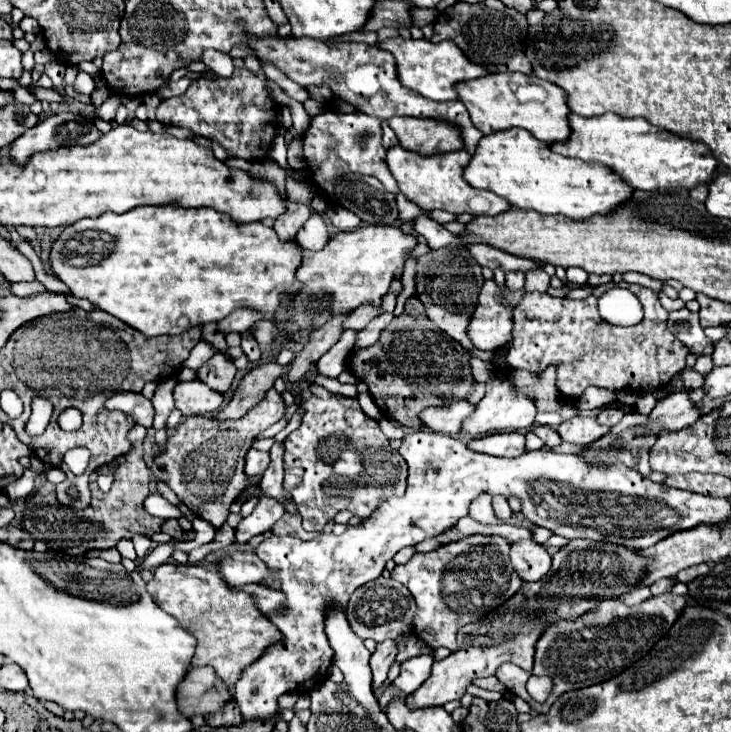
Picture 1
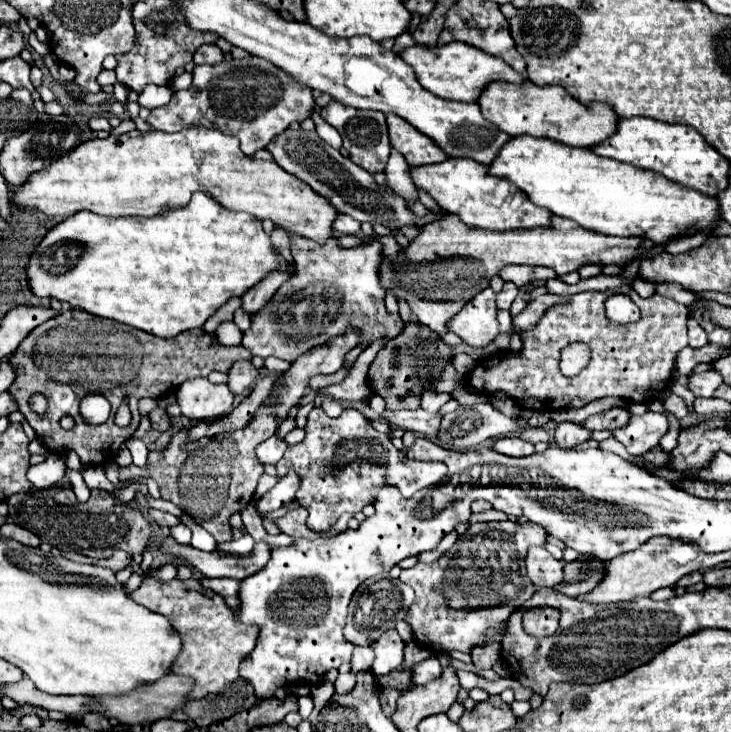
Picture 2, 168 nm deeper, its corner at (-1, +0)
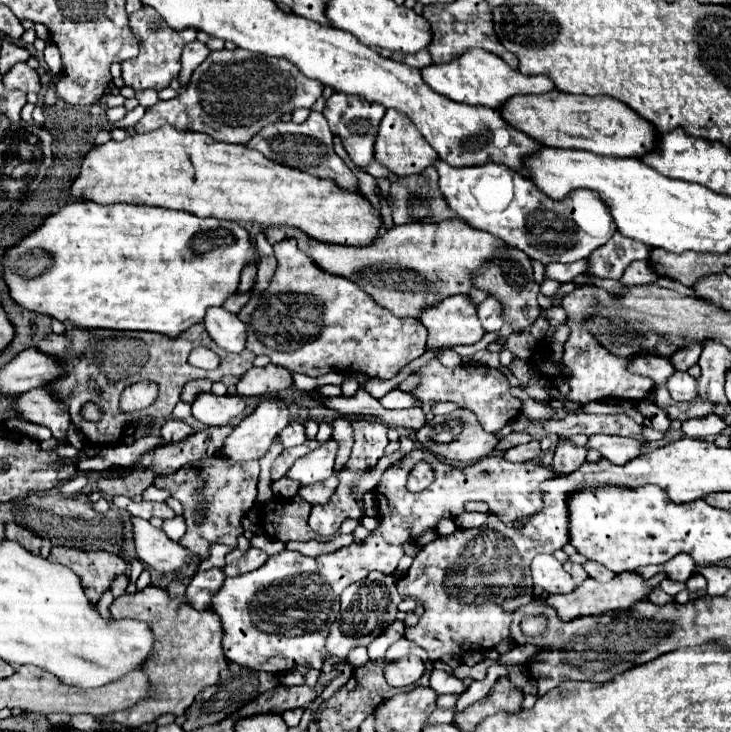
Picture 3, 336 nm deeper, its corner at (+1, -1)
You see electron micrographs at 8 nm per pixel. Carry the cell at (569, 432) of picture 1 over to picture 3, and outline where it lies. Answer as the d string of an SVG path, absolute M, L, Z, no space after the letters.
M560 440L558 442L558 448L556 448L556 454L554 454L554 460L550 464L550 470L556 474L556 476L566 476L566 474L572 474L574 470L578 470L584 462L586 462L586 450L580 448L580 446L574 446L570 444L568 440Z

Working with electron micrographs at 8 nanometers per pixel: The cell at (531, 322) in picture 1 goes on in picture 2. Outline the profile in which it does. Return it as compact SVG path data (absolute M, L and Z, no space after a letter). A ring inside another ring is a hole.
M586 291L574 295L568 305L548 307L532 329L520 331L522 347L518 351L500 351L480 359L468 383L482 393L504 391L520 403L536 401L552 409L584 407L602 397L644 403L660 399L656 395L668 389L676 369L676 355L688 345L688 307L662 295L642 299L634 291L632 301L636 301L642 311L640 321L636 325L610 325L610 321L604 321L604 299L608 293L610 291ZM574 341L590 345L592 359L576 377L564 377L558 369L560 351Z

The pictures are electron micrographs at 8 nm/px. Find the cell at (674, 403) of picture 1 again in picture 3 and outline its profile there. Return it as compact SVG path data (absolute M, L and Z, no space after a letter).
M594 434L588 438L586 444L588 450L598 450L602 458L614 462L616 466L626 464L630 458L636 458L638 454L646 452L646 446L634 438L622 438L622 436L606 436L606 434Z

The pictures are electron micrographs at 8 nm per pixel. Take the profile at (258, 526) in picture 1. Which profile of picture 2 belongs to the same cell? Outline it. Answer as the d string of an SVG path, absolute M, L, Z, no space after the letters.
M288 475L288 477L282 477L274 489L270 489L262 499L256 501L256 511L260 517L266 517L268 513L284 507L284 505L290 505L294 501L294 495L296 495L296 489L300 485L300 479L296 475Z

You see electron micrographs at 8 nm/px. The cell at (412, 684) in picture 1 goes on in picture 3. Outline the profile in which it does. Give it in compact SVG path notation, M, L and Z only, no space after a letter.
M434 670L430 676L430 686L436 694L462 694L466 692L466 684L458 678L454 678L452 674L444 672L444 670Z

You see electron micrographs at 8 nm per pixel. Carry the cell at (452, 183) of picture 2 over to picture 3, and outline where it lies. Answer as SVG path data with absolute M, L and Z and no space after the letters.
M438 160L434 166L438 166L440 190L458 216L476 230L490 232L492 236L502 238L508 246L526 250L532 260L542 264L570 264L588 258L592 250L606 244L617 230L610 210L594 190L580 188L570 192L564 200L552 200L540 192L532 180L522 178L518 172L502 164L454 168Z

